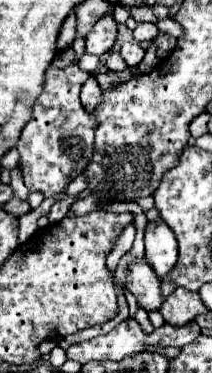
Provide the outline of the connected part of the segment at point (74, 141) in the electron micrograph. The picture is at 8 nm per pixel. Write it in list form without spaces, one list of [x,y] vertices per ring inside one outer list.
[[[69,65],[65,69],[49,67],[45,71],[43,93],[37,97],[33,107],[33,117],[25,125],[17,143],[17,151],[21,153],[19,169],[25,177],[25,185],[31,191],[41,191],[45,199],[63,193],[93,159],[93,135],[97,121],[79,101],[79,91],[89,77],[91,75],[81,71],[77,65]]]

